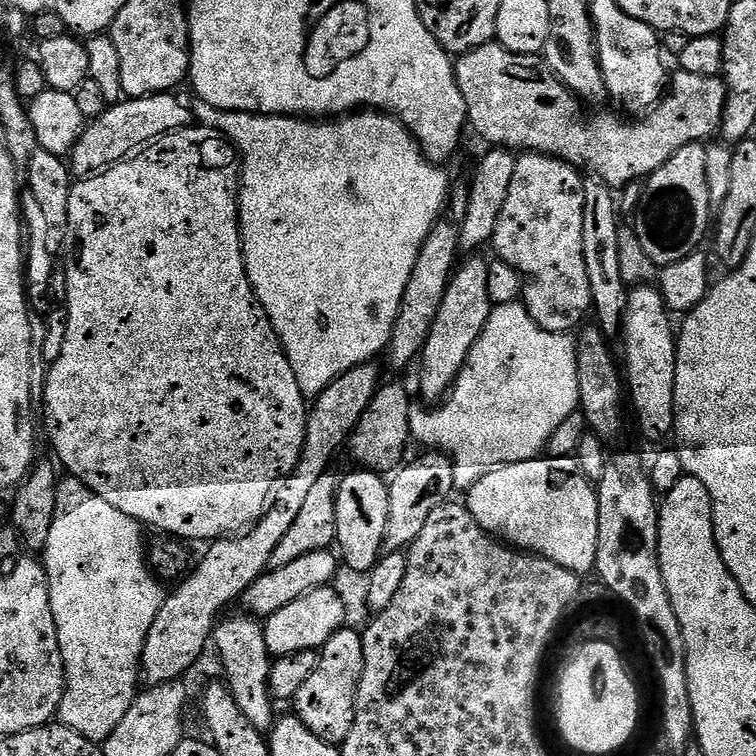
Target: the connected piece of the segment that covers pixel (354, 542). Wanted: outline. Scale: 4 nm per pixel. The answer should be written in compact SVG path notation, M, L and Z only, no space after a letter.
M355 470L339 481L336 490L336 544L342 564L352 572L367 574L382 555L386 522L390 518L388 484L383 475Z

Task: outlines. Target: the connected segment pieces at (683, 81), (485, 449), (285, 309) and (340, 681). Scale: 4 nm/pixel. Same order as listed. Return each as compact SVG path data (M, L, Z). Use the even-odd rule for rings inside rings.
M499 42L483 44L472 52L463 53L455 61L455 66L458 90L462 90L462 98L466 102L468 124L488 143L488 146L507 150L521 148L519 150L521 153L547 156L577 170L593 168L596 171L595 179L613 190L623 190L629 184L651 176L670 157L678 154L682 146L707 141L707 136L715 137L724 122L728 88L720 76L701 78L699 74L677 71L667 85L663 100L643 118L629 122L627 119L619 120L608 112L594 117L593 120L587 120L581 101L577 100L572 91L548 69L543 59L519 56L506 50Z
M523 303L498 304L493 307L478 342L474 342L474 350L470 350L470 358L464 363L464 369L458 374L455 384L452 385L452 391L448 393L446 399L439 406L433 407L431 410L424 410L428 412L413 411L410 418L410 433L414 437L415 443L417 440L418 443L425 444L428 450L441 448L439 451L451 461L452 479L455 487L467 490L472 485L477 484L488 472L493 472L496 468L503 467L504 464L517 464L518 462L537 459L547 449L550 434L554 434L554 430L558 430L558 426L562 426L562 422L566 422L566 418L570 418L579 407L576 344L573 341L568 341L568 338L563 335L539 328L530 318L528 311L524 309Z
M200 102L194 108L194 116L203 127L212 128L225 136L228 143L236 149L239 163L242 165L242 183L238 189L240 206L240 242L244 245L244 268L248 271L248 280L252 283L252 292L256 303L264 308L264 313L272 323L284 357L294 370L298 380L298 390L305 398L321 396L339 376L352 368L367 364L375 352L385 351L386 338L391 337L392 327L398 310L402 306L402 294L406 282L410 282L414 262L430 234L430 230L441 219L443 210L450 200L448 176L443 167L437 166L424 158L419 144L412 139L406 125L393 116L385 116L375 110L360 110L355 114L345 115L335 122L313 122L308 118L294 116L261 116L251 112L217 112L210 105Z
M345 626L319 649L316 669L306 686L298 690L294 701L295 715L318 738L333 746L343 745L356 717L356 687L360 685L364 669L364 637L351 626Z

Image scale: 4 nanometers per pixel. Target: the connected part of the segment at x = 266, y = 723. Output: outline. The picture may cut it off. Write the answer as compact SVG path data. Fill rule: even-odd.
M251 615L236 616L233 620L221 619L214 629L214 648L220 655L220 664L224 667L223 679L234 702L238 702L238 710L246 714L246 718L261 734L271 733L274 727L272 693L268 691L268 679L274 660L268 654L264 629L259 619Z

